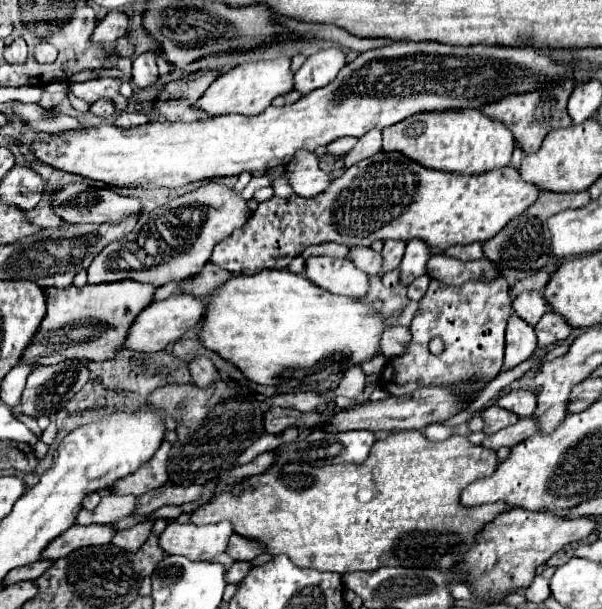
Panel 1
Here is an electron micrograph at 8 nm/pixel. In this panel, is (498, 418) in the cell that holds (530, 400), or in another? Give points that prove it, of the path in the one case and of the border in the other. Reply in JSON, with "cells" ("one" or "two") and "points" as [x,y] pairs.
{"cells":"two","points":[[495,406],[502,407],[507,411],[512,411],[513,413],[515,413],[515,415],[518,415],[520,418]]}

